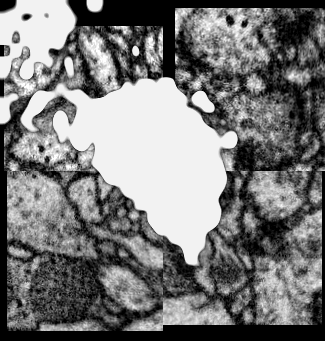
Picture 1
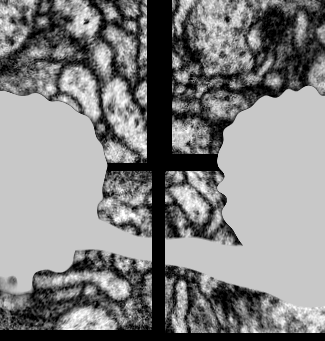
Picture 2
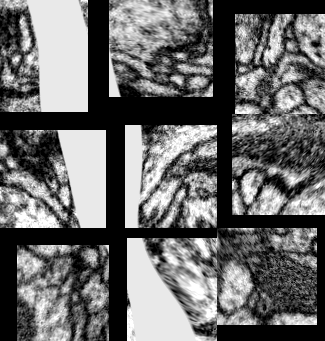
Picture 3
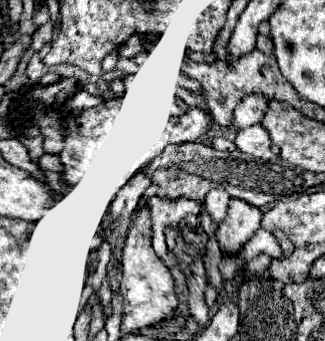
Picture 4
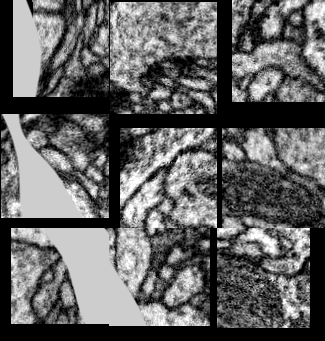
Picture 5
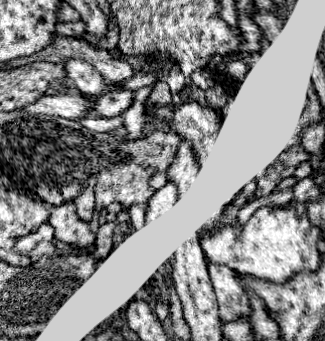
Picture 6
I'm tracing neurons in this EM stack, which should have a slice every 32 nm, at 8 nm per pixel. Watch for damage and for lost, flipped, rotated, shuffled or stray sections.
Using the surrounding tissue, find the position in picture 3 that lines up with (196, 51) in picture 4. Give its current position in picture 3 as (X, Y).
(243, 65)

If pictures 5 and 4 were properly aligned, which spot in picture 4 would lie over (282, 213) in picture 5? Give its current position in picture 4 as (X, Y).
(265, 188)

